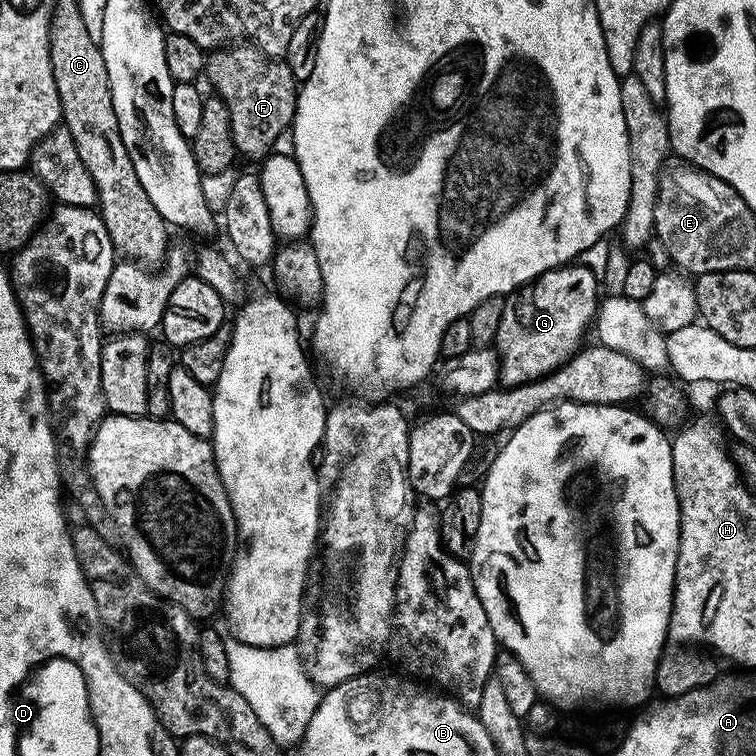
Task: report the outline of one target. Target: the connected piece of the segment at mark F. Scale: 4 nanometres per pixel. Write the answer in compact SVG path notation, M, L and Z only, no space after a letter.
M232 42L215 49L207 57L206 80L212 83L211 91L222 102L226 102L226 110L230 110L230 130L237 153L241 157L256 160L255 162L263 161L276 146L276 139L291 129L292 120L296 117L298 81L294 78L287 60L268 56L251 42Z

